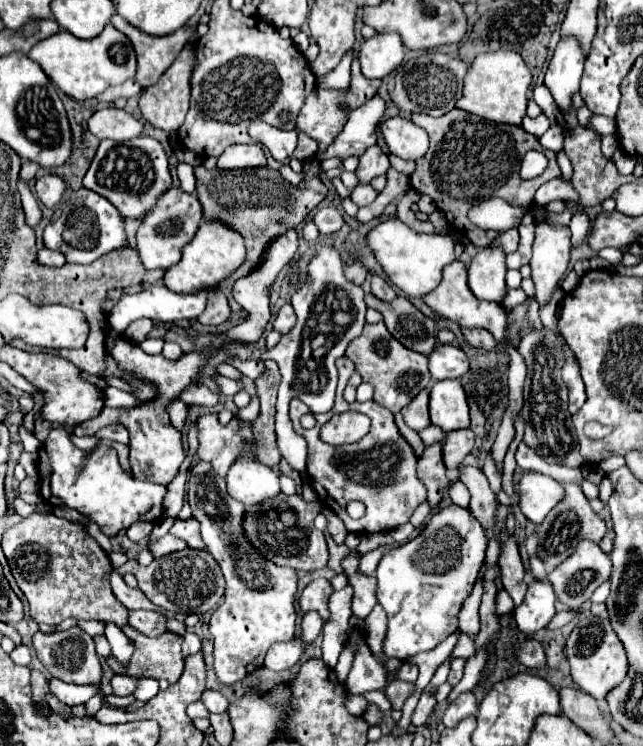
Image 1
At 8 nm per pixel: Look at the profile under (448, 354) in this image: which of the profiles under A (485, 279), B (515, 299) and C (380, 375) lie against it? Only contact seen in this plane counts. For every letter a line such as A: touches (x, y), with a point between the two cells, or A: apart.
A: apart
B: apart
C: touches (429, 369)

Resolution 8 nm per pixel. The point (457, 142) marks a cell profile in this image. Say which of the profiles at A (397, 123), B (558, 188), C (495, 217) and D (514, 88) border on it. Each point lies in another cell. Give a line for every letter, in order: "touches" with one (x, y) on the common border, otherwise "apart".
A: touches (426, 133)
B: touches (541, 185)
C: touches (488, 198)
D: touches (486, 119)

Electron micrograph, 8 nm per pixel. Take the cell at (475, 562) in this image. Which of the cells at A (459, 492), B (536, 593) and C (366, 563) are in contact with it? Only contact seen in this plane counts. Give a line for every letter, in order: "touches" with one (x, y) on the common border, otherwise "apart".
A: touches (460, 506)
B: apart
C: touches (378, 562)

